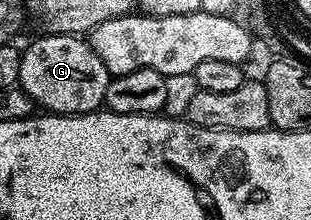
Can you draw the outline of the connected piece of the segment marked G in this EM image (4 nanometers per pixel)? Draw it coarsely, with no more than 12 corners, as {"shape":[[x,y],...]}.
{"shape":[[74,34],[36,38],[19,89],[41,111],[90,114],[110,75]]}

